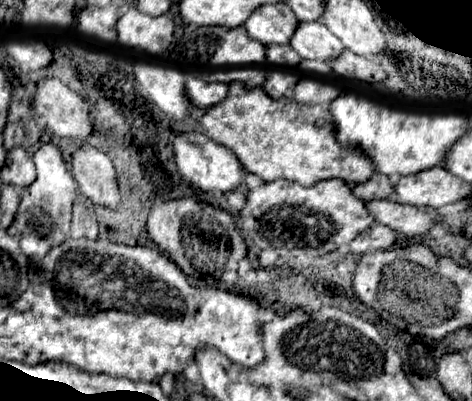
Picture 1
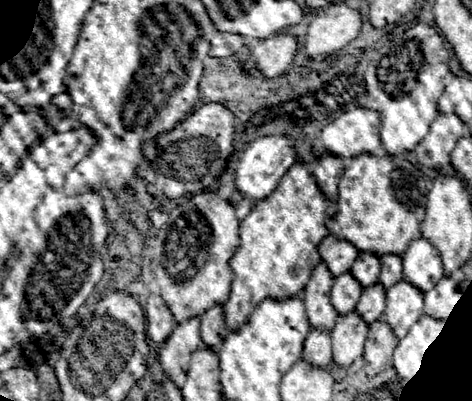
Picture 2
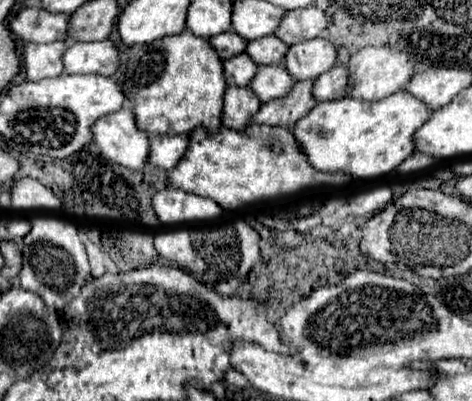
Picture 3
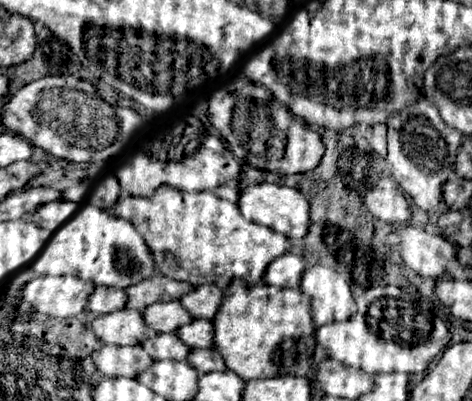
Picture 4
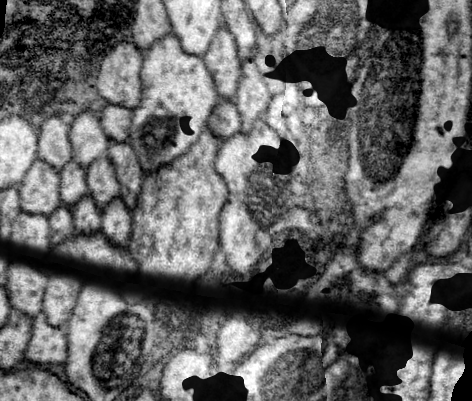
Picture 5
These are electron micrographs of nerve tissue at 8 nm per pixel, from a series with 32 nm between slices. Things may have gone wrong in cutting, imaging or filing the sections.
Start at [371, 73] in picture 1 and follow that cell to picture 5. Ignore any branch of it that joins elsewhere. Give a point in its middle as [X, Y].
[53, 143]

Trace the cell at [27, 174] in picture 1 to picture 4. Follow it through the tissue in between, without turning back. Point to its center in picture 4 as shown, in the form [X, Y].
[456, 193]

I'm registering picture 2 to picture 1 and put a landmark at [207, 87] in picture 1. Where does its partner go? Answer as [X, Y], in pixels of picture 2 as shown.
[335, 183]

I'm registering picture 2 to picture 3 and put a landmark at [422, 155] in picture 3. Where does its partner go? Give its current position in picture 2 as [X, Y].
[216, 395]

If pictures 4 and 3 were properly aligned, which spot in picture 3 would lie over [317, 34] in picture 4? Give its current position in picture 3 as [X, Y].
[176, 357]

